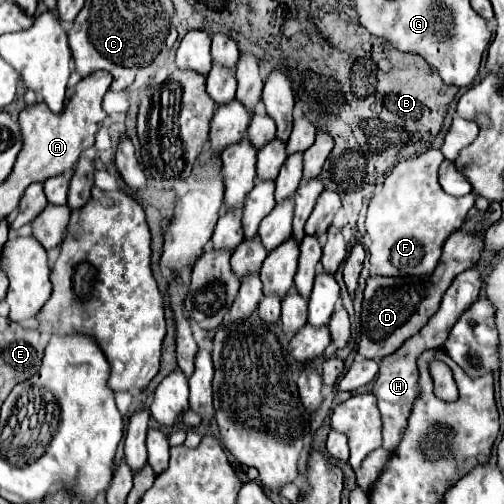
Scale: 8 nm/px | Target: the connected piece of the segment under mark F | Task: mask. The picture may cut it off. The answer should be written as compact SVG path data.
M427 150L417 158L399 162L385 178L383 190L369 200L365 230L371 240L369 260L373 274L379 276L427 276L435 270L443 242L459 230L469 208L475 204L475 194L451 196L437 180L443 156L439 150Z

